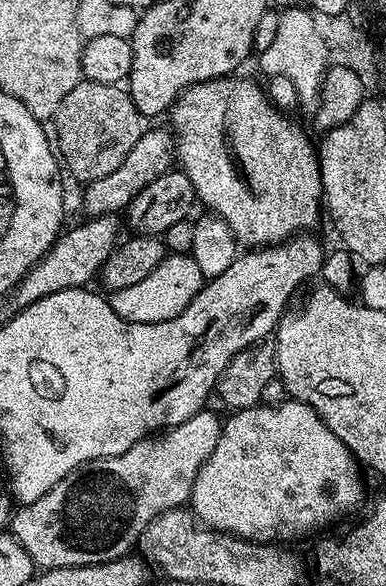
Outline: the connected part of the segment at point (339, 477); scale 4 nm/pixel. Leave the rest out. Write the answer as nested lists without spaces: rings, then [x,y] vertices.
[[[291,397],[285,400],[285,403],[276,403],[273,407],[257,405],[232,411],[229,419],[223,420],[218,445],[214,445],[214,453],[210,453],[198,469],[192,486],[190,510],[204,526],[250,539],[254,543],[275,544],[277,541],[288,541],[284,539],[312,535],[330,526],[332,519],[350,514],[363,501],[362,467],[350,449],[346,449],[346,445],[330,433],[314,409]]]

